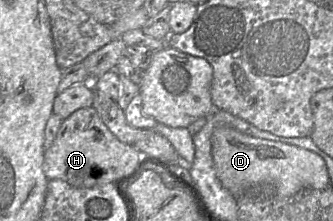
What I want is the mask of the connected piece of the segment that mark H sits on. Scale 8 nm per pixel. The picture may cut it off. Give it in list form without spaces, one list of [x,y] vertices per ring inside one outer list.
[[[93,107],[73,112],[61,123],[53,144],[45,150],[42,169],[48,180],[62,180],[77,188],[118,183],[137,164],[140,153],[121,142],[104,124]]]

